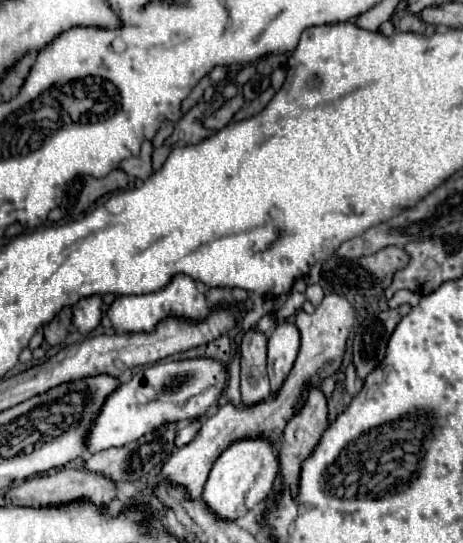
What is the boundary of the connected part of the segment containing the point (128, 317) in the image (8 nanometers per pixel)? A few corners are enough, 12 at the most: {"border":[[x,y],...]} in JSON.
{"border":[[190,276],[160,292],[120,296],[118,334],[152,332],[174,316],[200,322],[210,306]]}

